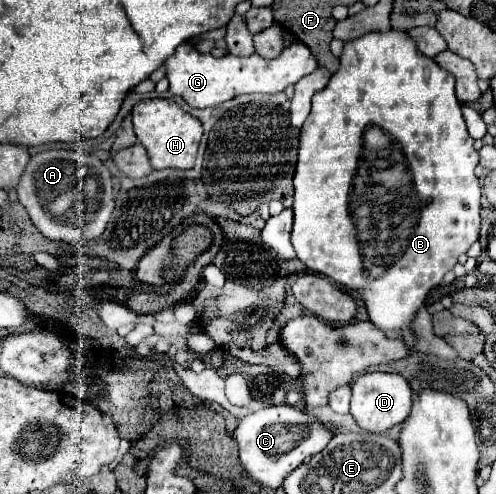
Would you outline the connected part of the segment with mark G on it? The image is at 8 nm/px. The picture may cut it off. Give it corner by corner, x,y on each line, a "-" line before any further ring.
293,42
289,48
281,52
279,58
267,60
259,54
251,54
245,58
227,54
221,58
213,58
211,54
201,54
191,44
181,44
177,52
165,60
165,78
169,80
169,92
175,96
181,96
189,106
193,108
207,108
223,104
235,96
241,94
277,94
283,92
289,84
297,84
299,76
307,76
313,72
319,64
315,56
311,56
307,44

